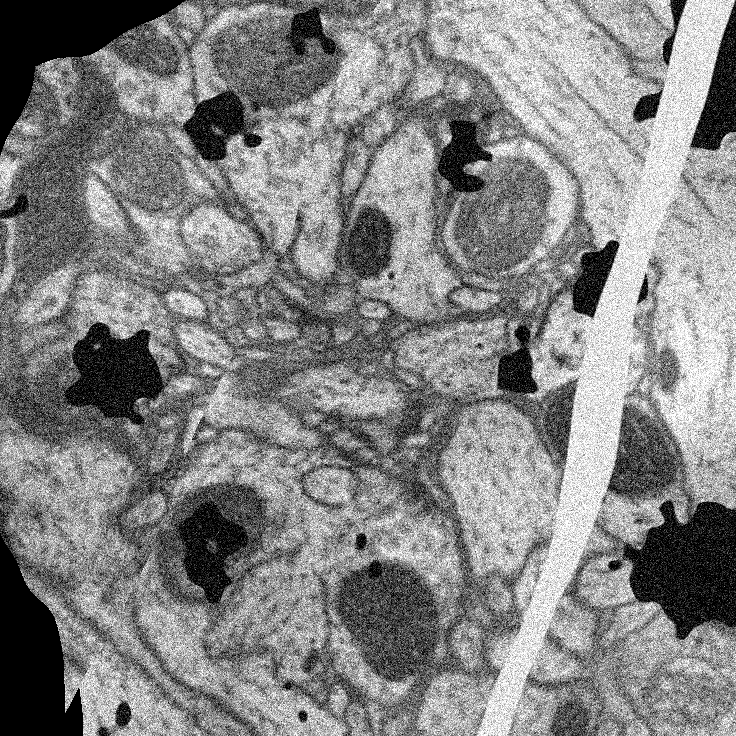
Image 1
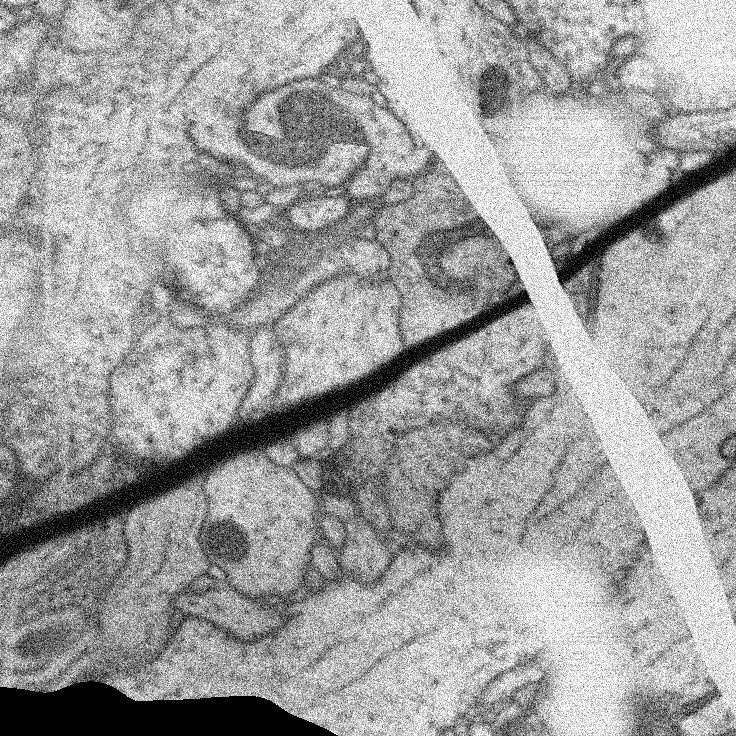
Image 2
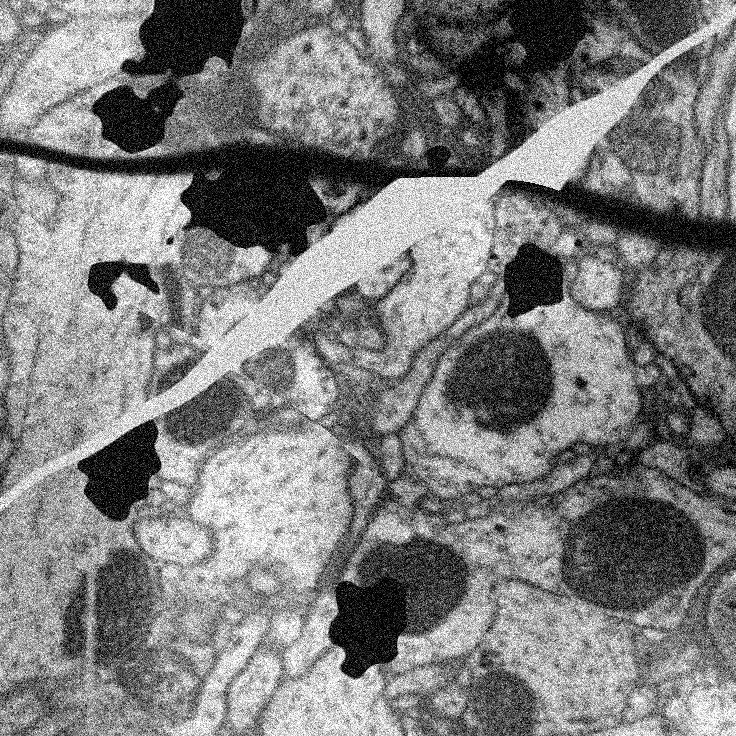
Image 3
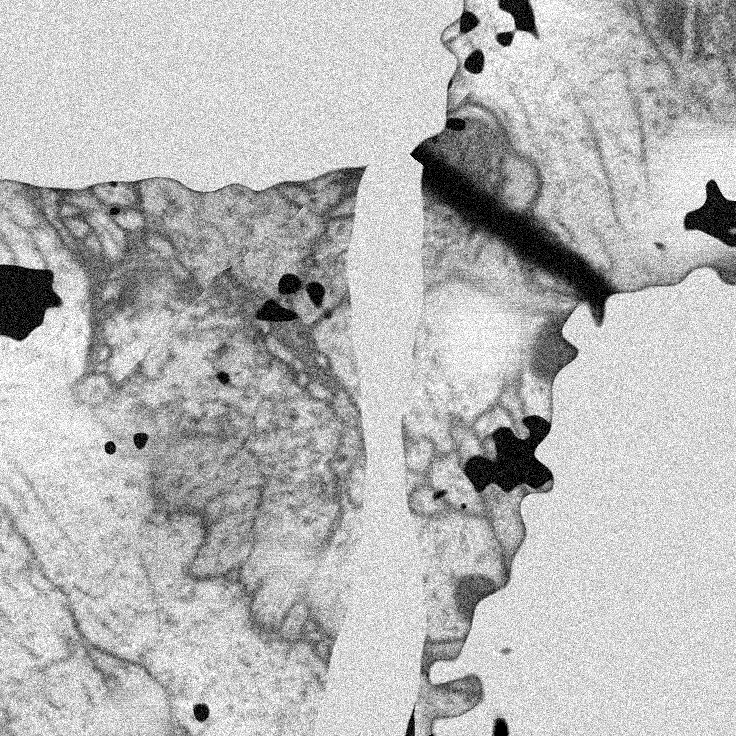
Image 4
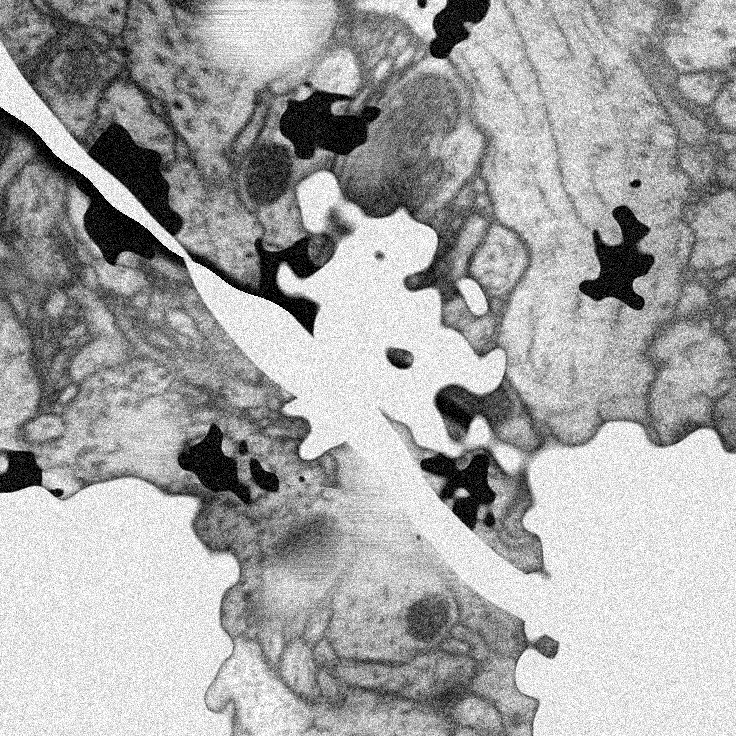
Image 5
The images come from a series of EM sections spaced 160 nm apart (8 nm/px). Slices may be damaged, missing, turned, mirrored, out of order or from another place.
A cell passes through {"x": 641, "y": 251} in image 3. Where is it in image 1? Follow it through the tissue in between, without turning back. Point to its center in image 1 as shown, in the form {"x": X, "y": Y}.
{"x": 183, "y": 302}

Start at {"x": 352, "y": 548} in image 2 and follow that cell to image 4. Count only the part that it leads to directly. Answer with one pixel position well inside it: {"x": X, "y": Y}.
{"x": 277, "y": 593}

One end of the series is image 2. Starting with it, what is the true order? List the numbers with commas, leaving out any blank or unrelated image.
2, 4, 5, 1, 3

